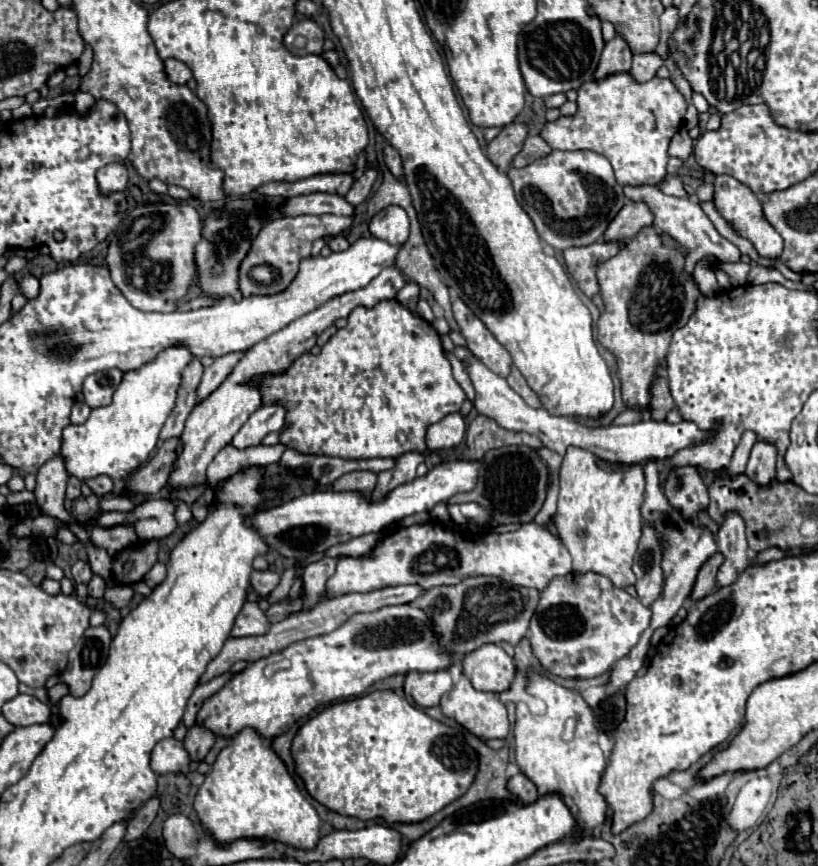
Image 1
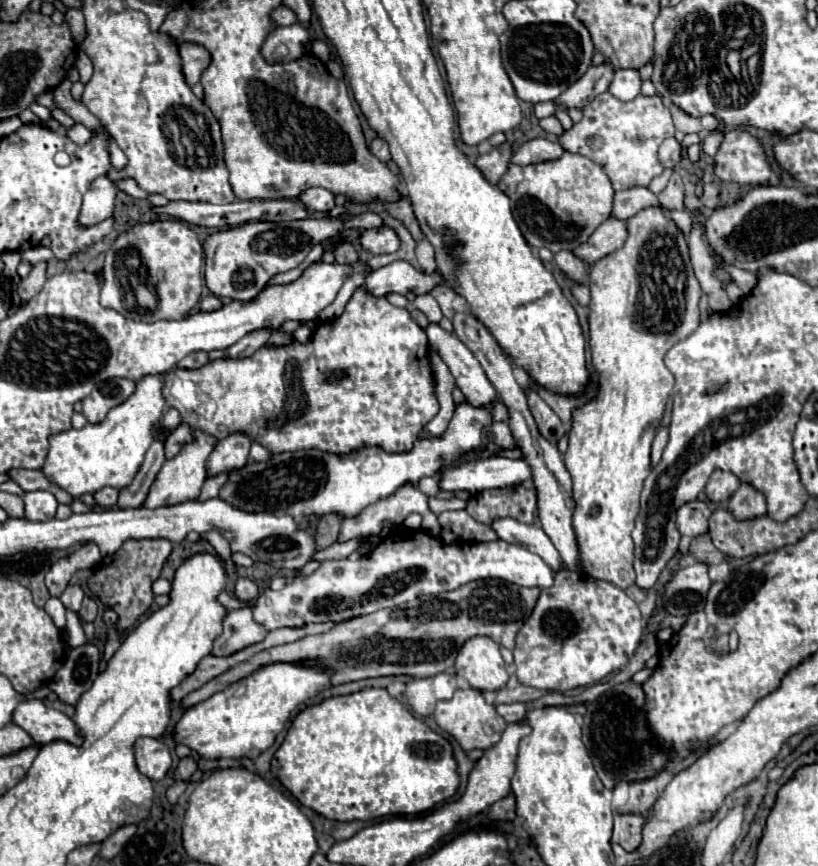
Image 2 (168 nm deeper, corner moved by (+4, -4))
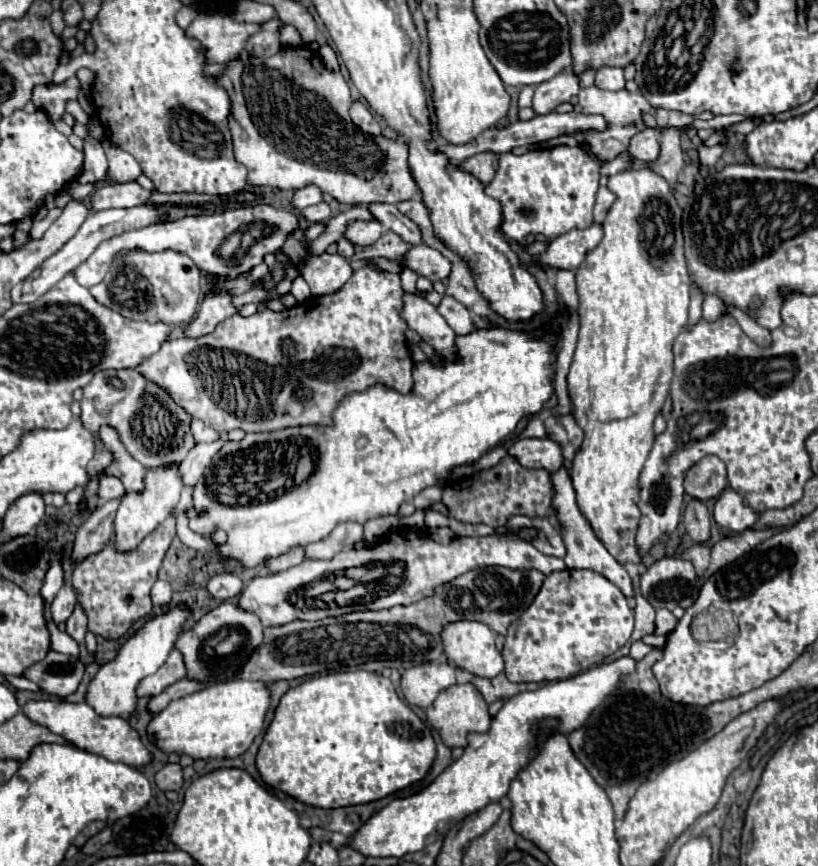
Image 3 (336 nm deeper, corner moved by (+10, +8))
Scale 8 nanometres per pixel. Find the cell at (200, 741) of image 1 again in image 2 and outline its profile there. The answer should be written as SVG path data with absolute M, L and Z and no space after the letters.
M182 758L176 772L174 772L174 780L184 780L188 782L190 776L196 772L196 762L192 758Z

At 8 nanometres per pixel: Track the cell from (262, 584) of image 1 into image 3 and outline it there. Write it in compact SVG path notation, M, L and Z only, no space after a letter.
M222 572L222 574L216 574L210 582L208 582L208 592L218 598L218 600L234 600L240 596L242 592L242 586L244 582L236 576L236 574L230 574L230 572Z

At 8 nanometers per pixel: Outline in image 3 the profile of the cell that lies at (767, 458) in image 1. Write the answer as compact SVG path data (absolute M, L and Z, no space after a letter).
M726 488L716 500L714 518L724 532L744 532L750 528L750 524L754 524L758 514L736 490Z

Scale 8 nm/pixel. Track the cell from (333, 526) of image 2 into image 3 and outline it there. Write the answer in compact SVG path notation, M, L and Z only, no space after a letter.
M294 546L286 554L268 560L268 568L270 568L270 572L280 572L280 570L286 570L290 566L300 564L302 560L304 560L304 546Z

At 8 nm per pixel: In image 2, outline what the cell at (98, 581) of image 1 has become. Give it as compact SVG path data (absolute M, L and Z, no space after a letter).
M84 598L82 608L80 608L80 612L78 612L80 620L82 620L82 622L94 622L96 612L98 612L98 608L96 608L96 600L92 600L92 598Z

